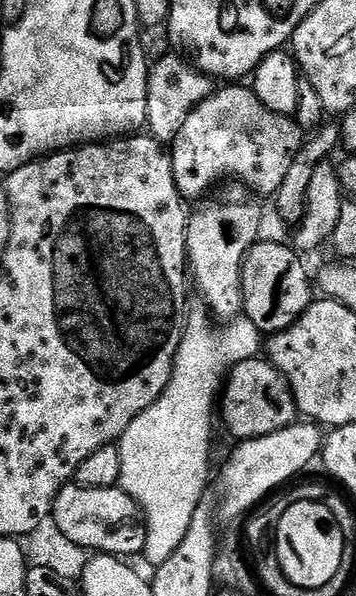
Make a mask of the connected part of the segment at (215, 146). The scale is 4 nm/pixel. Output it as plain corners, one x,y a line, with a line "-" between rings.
242,84
223,86
226,87
215,89
187,116
169,147
176,188
183,199
202,200
217,182
239,178
248,189
273,196
284,184
284,175
292,169
292,160
296,160
304,141
304,131
291,115
264,108
253,89
245,90

